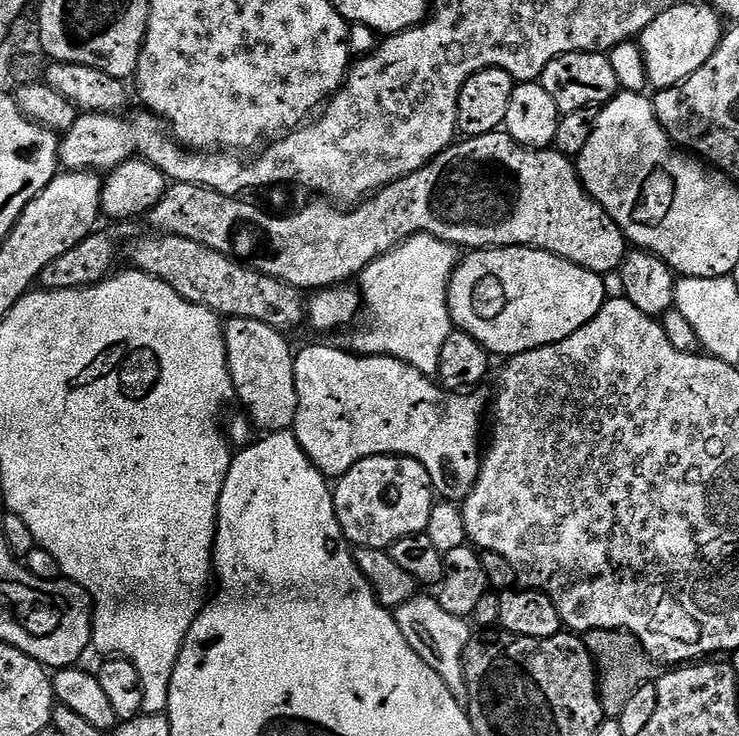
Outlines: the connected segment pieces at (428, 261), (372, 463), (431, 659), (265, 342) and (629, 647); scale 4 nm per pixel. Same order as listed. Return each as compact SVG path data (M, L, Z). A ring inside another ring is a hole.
M421 234L403 240L385 256L367 264L358 277L358 291L366 316L368 312L368 329L353 338L351 351L362 356L393 356L414 366L424 376L435 377L442 346L446 346L446 338L454 331L452 315L448 309L448 283L452 280L452 272L457 263L458 252L453 245Z
M371 456L335 481L332 501L349 544L388 550L407 536L426 533L434 493L426 470L416 460L408 456Z
M417 594L413 600L395 609L394 615L398 622L398 630L406 634L406 642L414 646L414 650L424 659L426 666L430 666L430 670L434 670L438 678L446 682L450 694L454 694L456 700L467 701L464 651L470 639L469 621L463 616L455 616L448 610L442 610L439 599L432 597L431 600L424 594Z
M250 318L229 319L224 324L224 341L228 355L228 369L232 374L232 386L235 395L244 403L243 411L252 424L265 433L287 432L295 425L298 414L298 390L294 378L294 348L288 345L289 337L278 329L270 327L266 322L258 322Z
M595 628L582 636L586 650L592 656L592 661L596 667L596 688L600 692L600 705L604 711L605 717L619 718L626 702L637 690L642 690L642 686L655 684L662 675L662 665L642 646L642 642L634 634L623 631L618 628Z

